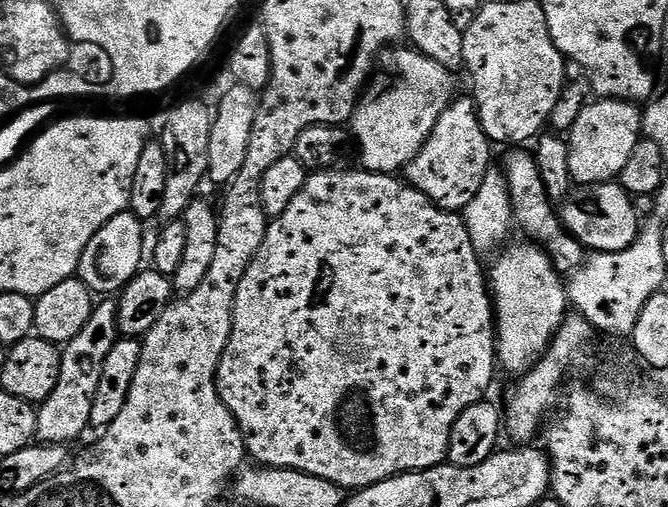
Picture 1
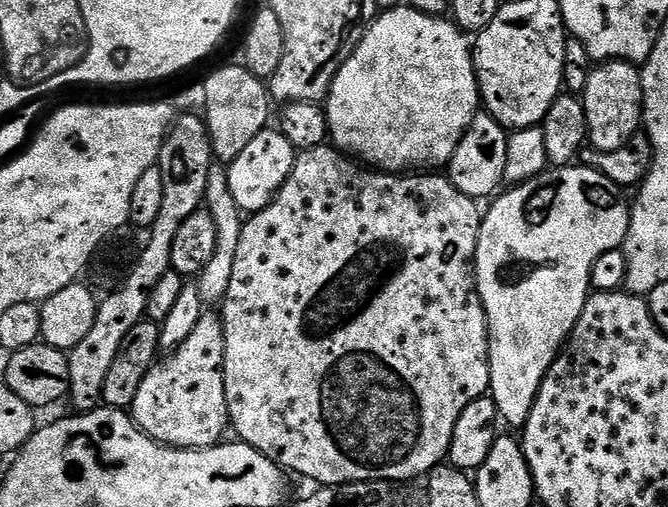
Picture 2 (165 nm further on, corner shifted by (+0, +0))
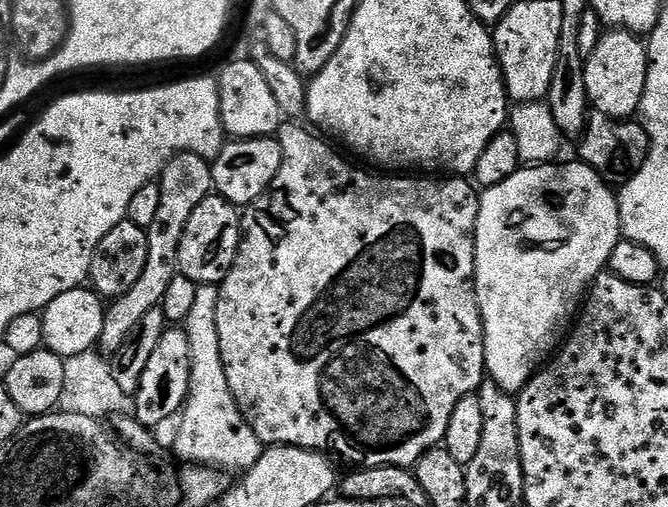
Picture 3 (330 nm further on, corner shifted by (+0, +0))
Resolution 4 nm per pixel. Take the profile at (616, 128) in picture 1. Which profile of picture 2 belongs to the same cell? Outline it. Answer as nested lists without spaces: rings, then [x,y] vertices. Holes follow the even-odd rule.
[[[606,60],[589,71],[582,93],[586,122],[587,143],[600,152],[618,150],[641,131],[644,118],[644,91],[640,81],[641,69],[626,60]]]

